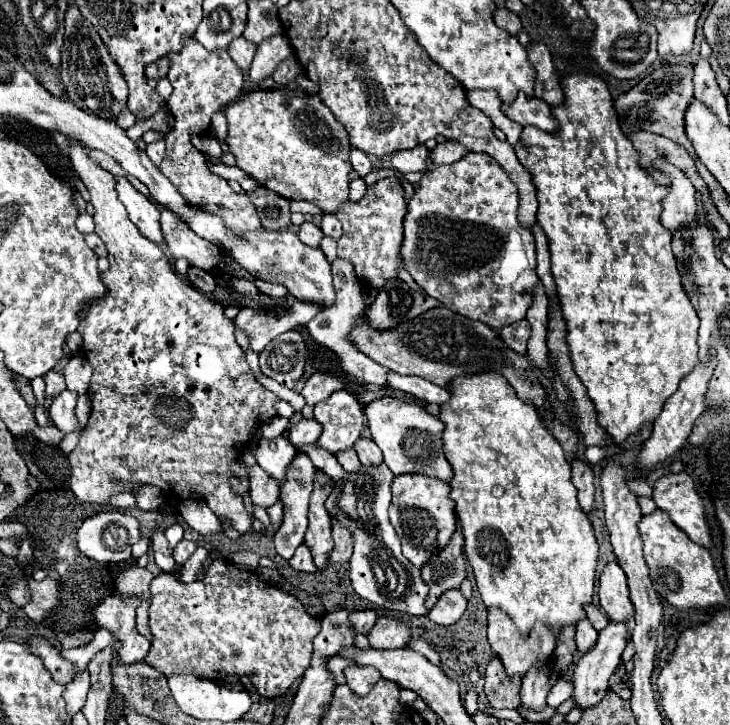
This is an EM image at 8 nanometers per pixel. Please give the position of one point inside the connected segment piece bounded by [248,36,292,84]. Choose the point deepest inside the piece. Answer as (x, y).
(272, 53)

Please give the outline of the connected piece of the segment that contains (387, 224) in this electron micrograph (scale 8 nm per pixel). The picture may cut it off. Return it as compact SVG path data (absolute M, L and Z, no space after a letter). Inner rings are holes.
M384 178L368 186L362 200L340 204L336 216L344 226L344 234L338 240L338 258L352 262L358 280L374 290L380 290L386 280L396 278L398 268L404 266L400 248L404 242L406 198L400 180Z

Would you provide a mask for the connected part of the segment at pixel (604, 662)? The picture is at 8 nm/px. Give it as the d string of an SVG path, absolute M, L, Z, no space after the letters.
M610 620L610 624L598 634L596 646L578 660L574 676L572 676L572 682L574 682L574 700L576 700L578 706L590 708L590 706L594 706L594 704L598 704L602 700L602 696L608 692L608 680L610 680L610 676L616 672L616 668L622 662L622 652L624 652L624 648L626 648L628 642L630 642L628 622L614 622L614 620Z

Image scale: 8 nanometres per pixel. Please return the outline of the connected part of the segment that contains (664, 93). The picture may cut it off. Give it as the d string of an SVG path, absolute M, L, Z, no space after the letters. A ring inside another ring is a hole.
M678 64L676 68L656 68L652 74L642 78L632 90L620 94L614 100L614 108L618 112L618 122L624 134L646 130L652 134L660 134L664 138L670 138L678 146L682 146L696 162L698 168L702 168L702 162L692 150L692 144L688 142L684 134L684 106L692 100L694 86L692 86L692 64Z

